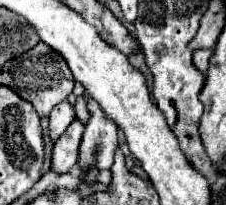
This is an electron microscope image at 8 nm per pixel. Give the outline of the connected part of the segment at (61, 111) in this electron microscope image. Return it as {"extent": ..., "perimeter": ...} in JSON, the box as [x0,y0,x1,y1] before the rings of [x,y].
{"extent":[49,100,75,140],"perimeter":[[[69,100],[55,106],[49,114],[49,136],[53,140],[57,140],[65,132],[65,128],[73,122],[73,118],[75,118],[75,112],[73,112],[73,106]]]}

